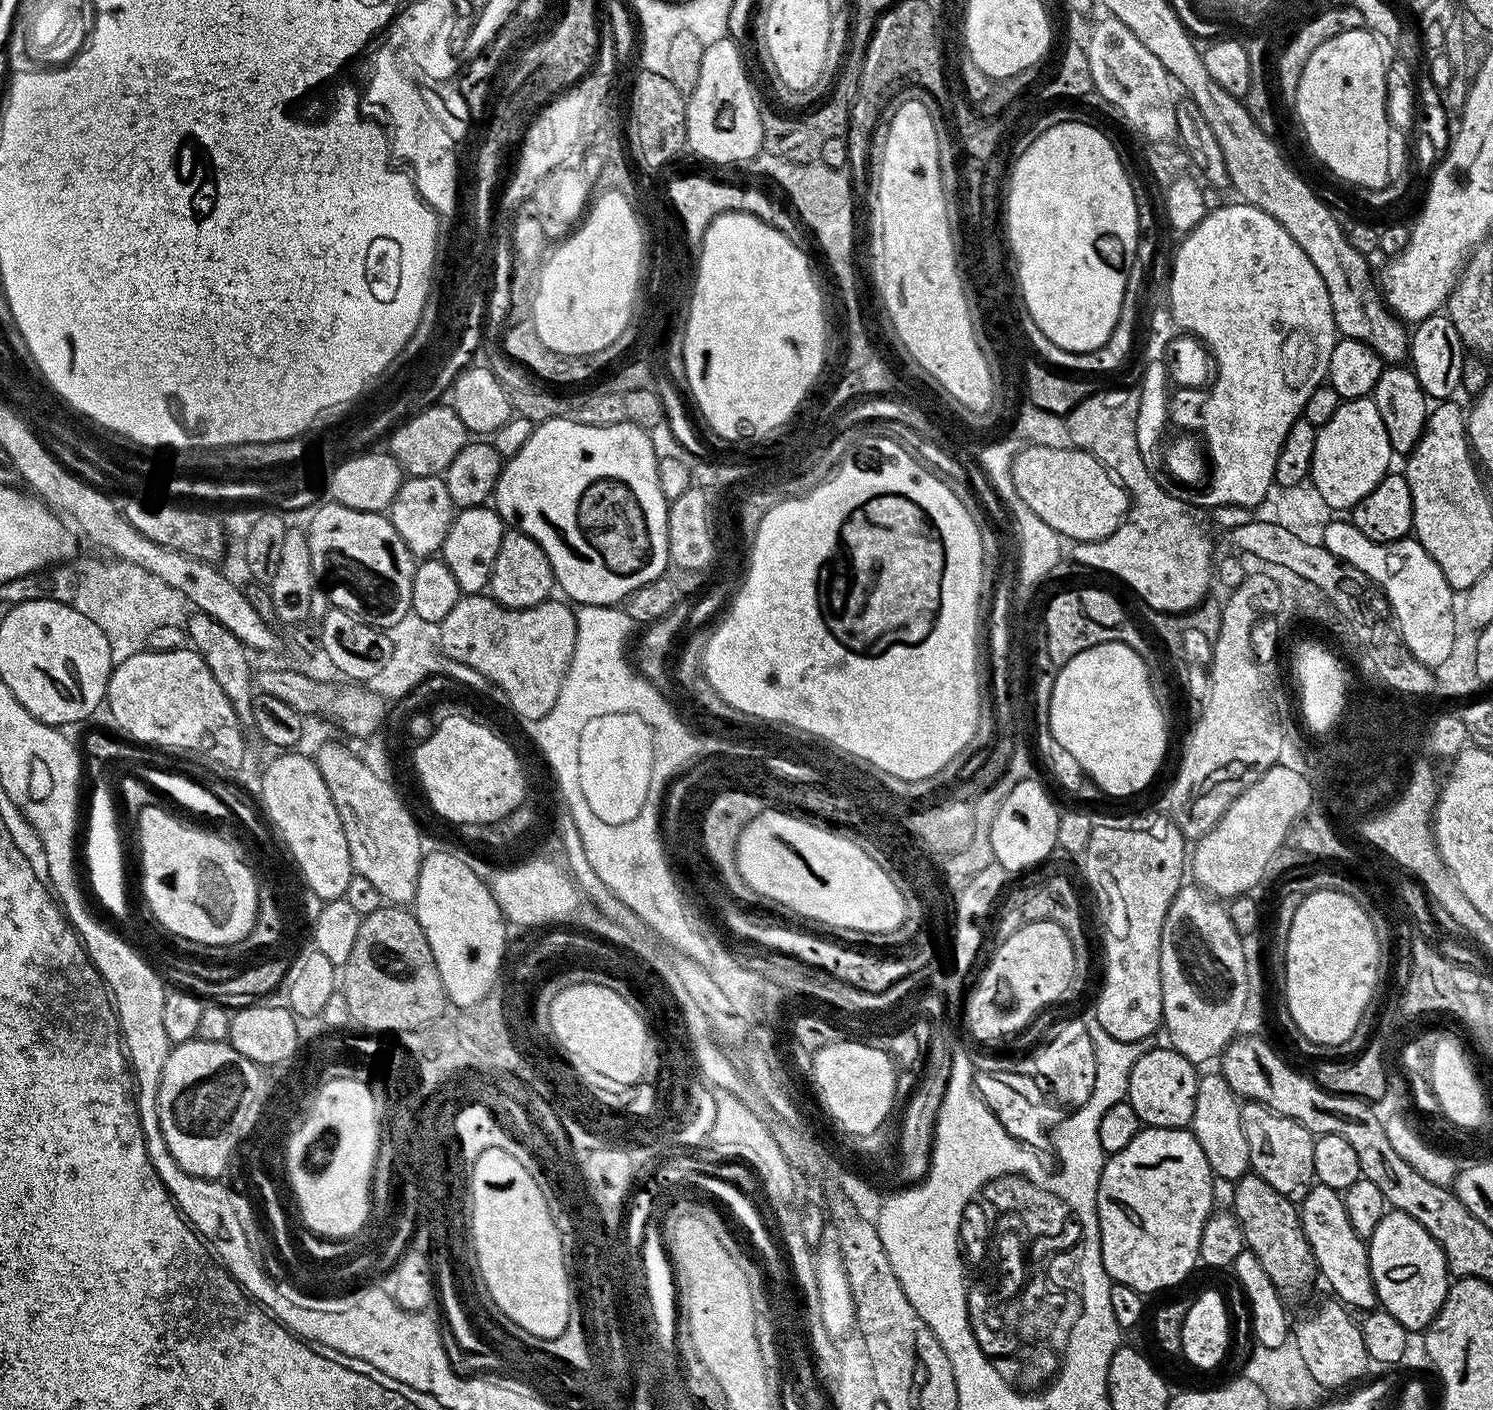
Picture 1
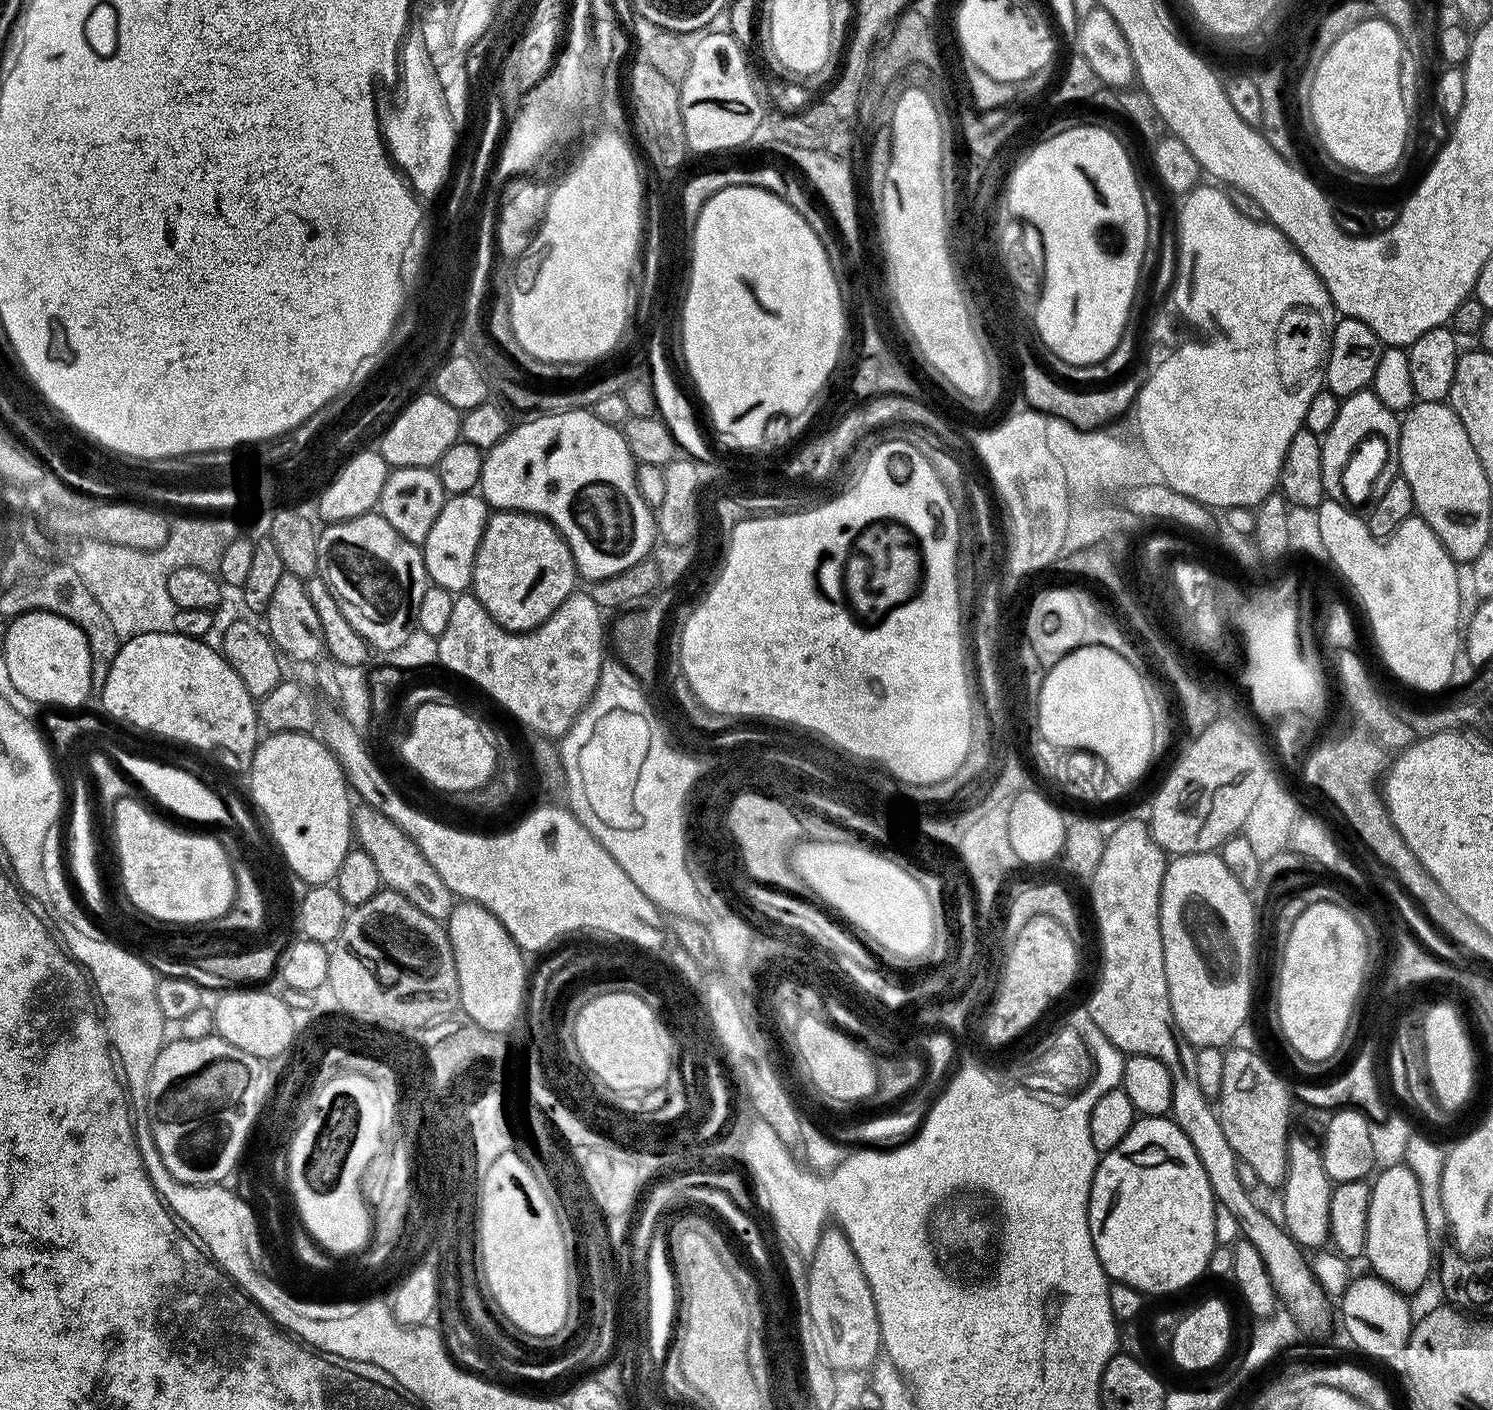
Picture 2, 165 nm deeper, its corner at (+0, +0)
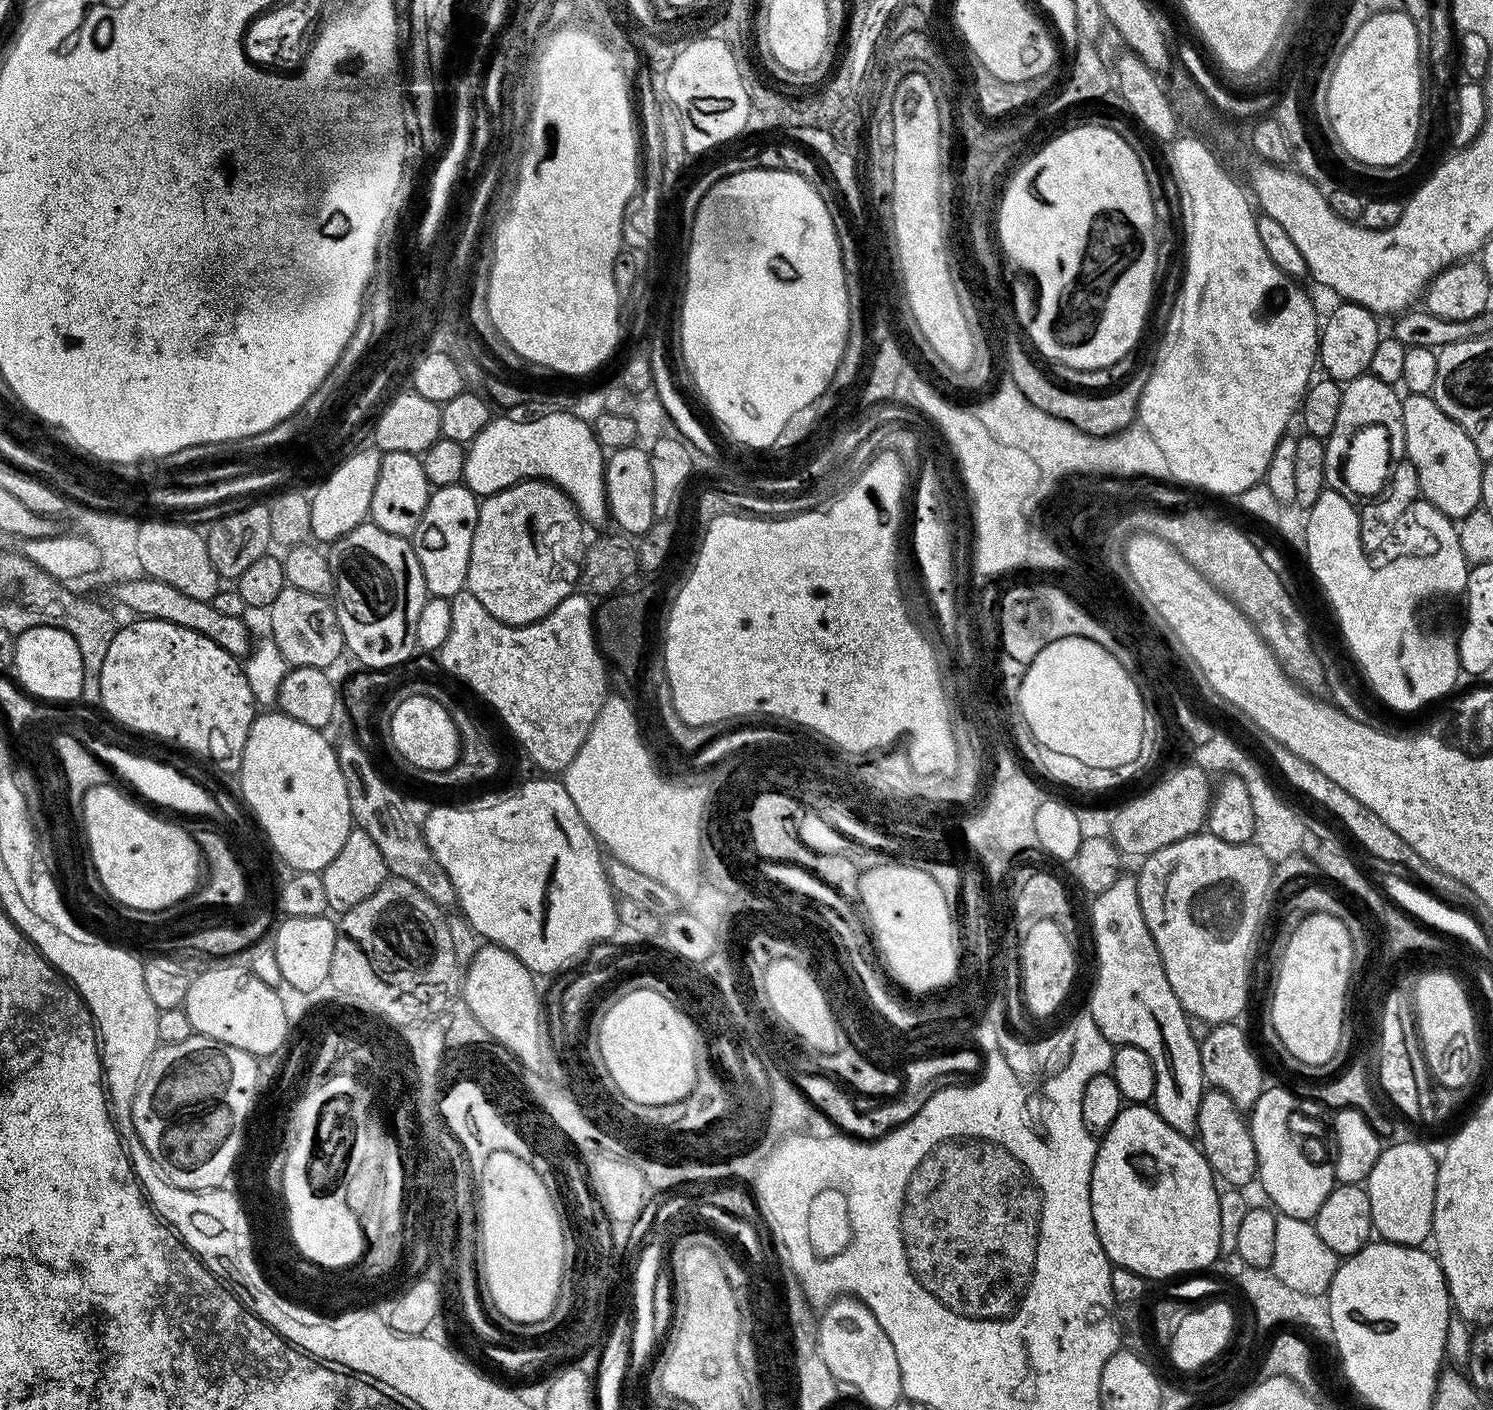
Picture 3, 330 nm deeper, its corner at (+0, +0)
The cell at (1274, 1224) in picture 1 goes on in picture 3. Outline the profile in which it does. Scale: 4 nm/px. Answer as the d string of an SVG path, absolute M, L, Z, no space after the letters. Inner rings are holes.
M1209 1087L1198 1110L1198 1147L1206 1162L1229 1189L1247 1189L1247 1184L1257 1179L1260 1163L1254 1146L1254 1138L1245 1113L1219 1088Z

